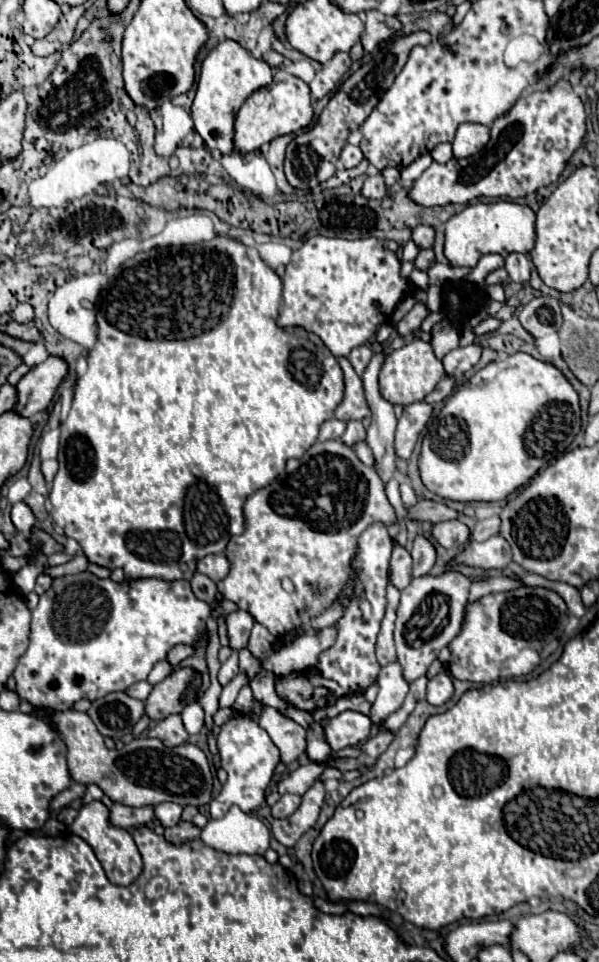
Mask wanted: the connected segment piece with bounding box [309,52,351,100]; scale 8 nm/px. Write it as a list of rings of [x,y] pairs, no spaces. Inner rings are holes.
[[[337,52],[327,64],[323,64],[323,68],[317,72],[315,80],[309,84],[311,96],[315,100],[319,100],[325,94],[329,94],[331,90],[335,90],[349,68],[351,68],[349,54],[347,52]]]

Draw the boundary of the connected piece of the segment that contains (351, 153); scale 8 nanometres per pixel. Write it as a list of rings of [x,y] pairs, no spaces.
[[[345,144],[343,152],[341,152],[341,162],[345,168],[353,168],[363,160],[363,152],[359,150],[359,146],[353,144]]]

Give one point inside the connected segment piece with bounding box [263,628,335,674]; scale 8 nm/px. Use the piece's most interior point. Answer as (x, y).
(302, 653)

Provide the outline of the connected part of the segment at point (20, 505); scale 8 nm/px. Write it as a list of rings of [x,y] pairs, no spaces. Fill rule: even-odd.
[[[17,502],[17,504],[13,506],[13,510],[11,510],[11,520],[13,520],[15,528],[17,528],[19,532],[23,532],[25,536],[29,536],[31,526],[35,526],[35,516],[33,516],[31,508],[27,508],[25,502]]]

